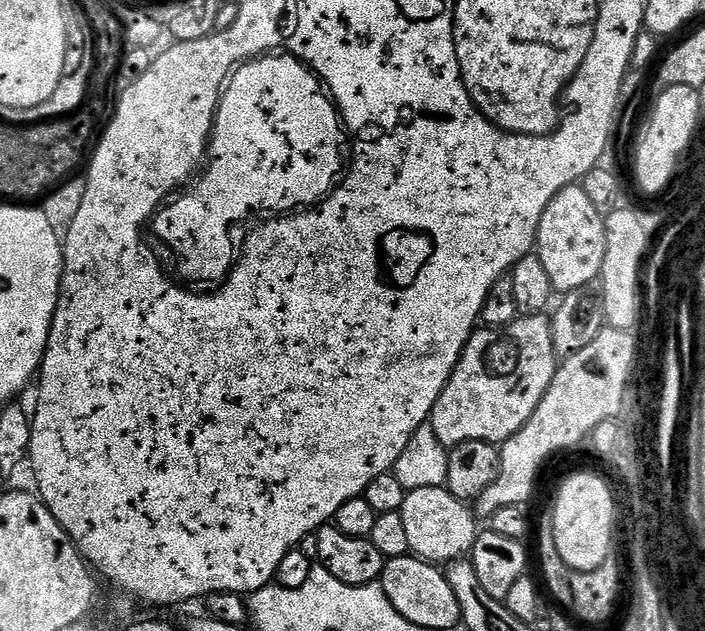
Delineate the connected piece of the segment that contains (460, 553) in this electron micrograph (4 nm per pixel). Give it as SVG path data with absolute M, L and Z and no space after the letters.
M447 487L423 488L408 492L404 497L400 513L406 525L406 538L412 547L411 555L429 562L451 562L467 557L471 553L478 535L477 517L465 501L452 496Z

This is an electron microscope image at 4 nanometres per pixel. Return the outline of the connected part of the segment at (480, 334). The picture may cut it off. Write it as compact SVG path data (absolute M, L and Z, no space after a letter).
M524 314L504 327L477 327L476 331L472 333L472 336L466 342L466 346L460 355L460 360L456 363L456 369L450 374L450 378L446 382L446 386L438 398L438 402L434 402L434 410L430 417L430 423L434 434L438 434L438 442L442 442L444 447L449 450L456 448L462 442L470 442L471 440L490 442L497 446L503 445L504 441L509 440L514 433L518 430L522 430L522 426L526 426L526 422L534 414L538 402L542 402L542 398L546 394L546 390L550 386L550 382L554 378L558 367L558 360L556 361L556 359L558 359L558 353L552 341L552 321L547 315Z

